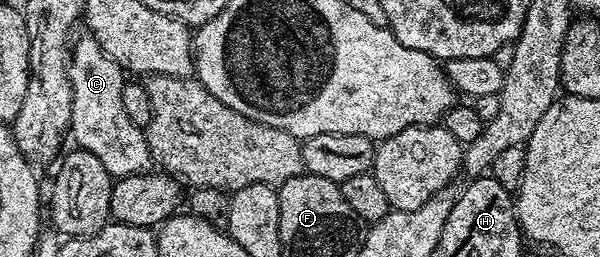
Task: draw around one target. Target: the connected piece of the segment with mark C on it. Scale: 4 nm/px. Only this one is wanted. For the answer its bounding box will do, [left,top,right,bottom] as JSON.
[70,35,153,178]

